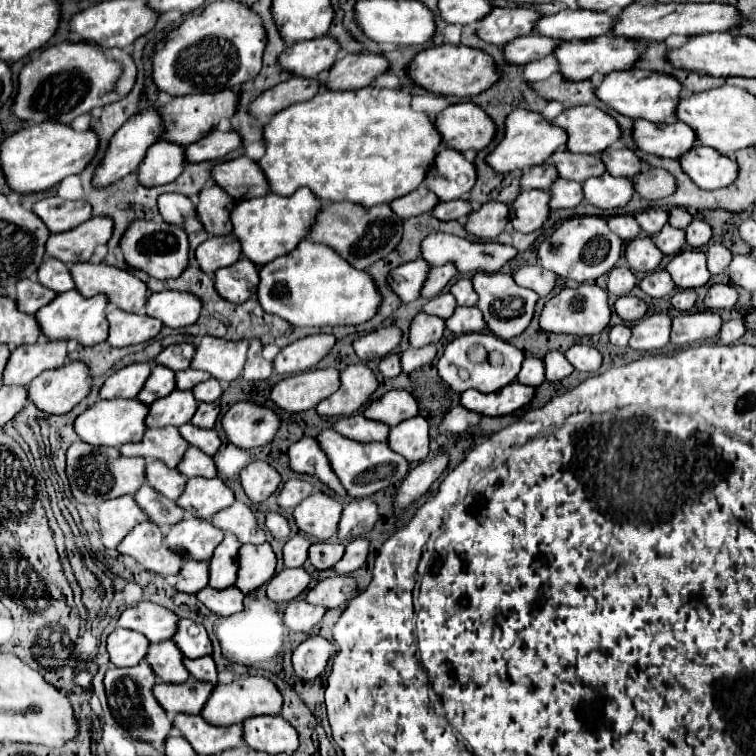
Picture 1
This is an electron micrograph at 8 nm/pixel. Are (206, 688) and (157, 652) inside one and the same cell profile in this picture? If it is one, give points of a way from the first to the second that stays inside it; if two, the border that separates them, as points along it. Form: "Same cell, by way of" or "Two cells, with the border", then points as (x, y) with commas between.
Two cells, with the border (158, 681), (164, 683), (178, 684), (183, 683), (184, 681), (187, 681), (189, 678), (191, 678)

